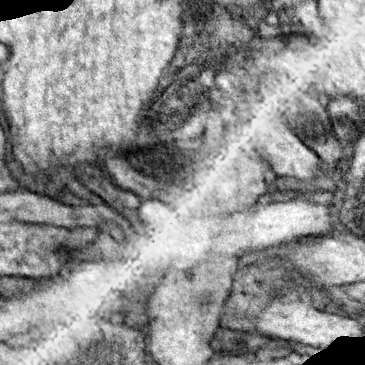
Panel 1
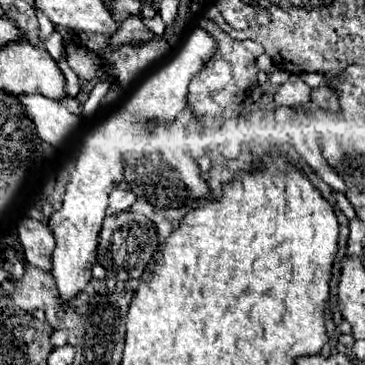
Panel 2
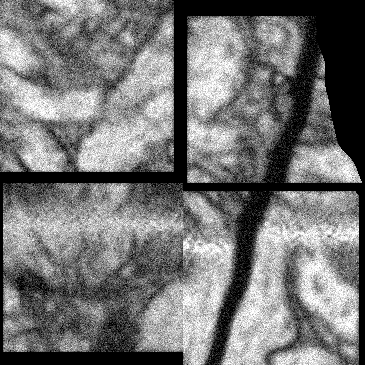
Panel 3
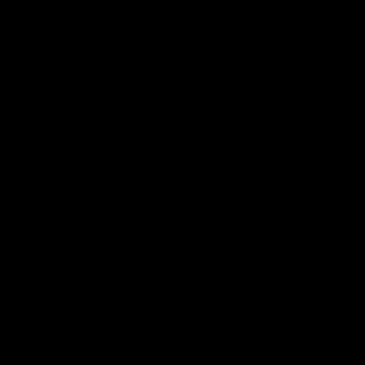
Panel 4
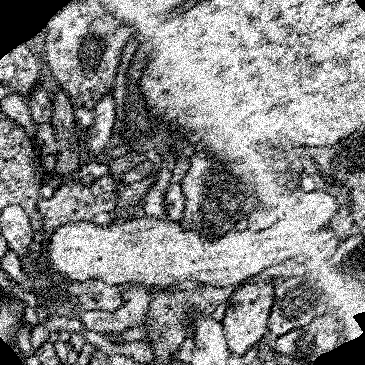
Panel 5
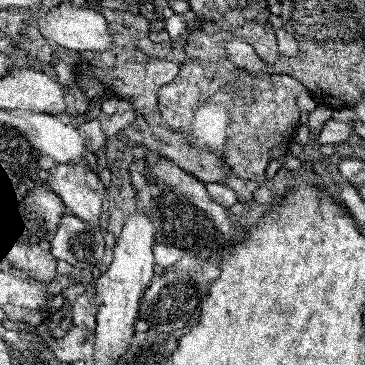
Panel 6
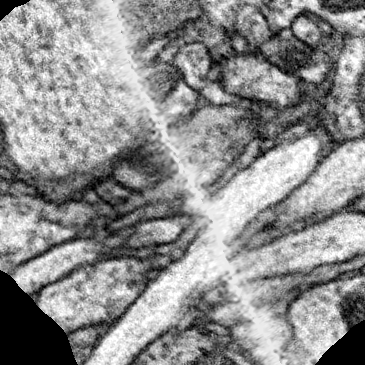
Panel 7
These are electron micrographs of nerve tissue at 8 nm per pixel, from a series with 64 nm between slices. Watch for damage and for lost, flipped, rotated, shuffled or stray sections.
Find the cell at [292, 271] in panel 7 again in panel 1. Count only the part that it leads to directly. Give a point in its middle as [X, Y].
[296, 322]

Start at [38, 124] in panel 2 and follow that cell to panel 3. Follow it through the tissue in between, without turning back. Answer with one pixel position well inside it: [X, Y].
[39, 102]

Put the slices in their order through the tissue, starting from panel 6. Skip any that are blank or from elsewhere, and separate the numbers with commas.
6, 2, 5, 3, 1, 7

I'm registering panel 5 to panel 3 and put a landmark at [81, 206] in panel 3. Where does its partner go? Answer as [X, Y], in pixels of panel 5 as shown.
[276, 260]

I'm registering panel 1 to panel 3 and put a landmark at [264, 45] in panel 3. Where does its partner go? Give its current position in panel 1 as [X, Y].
[140, 349]

